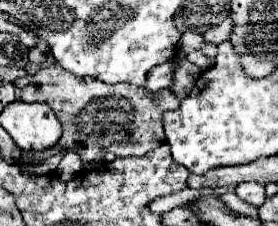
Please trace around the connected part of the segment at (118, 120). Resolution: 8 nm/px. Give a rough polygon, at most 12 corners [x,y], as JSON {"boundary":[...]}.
{"boundary":[[39,69],[21,99],[45,101],[59,149],[99,163],[165,141],[171,89]]}

